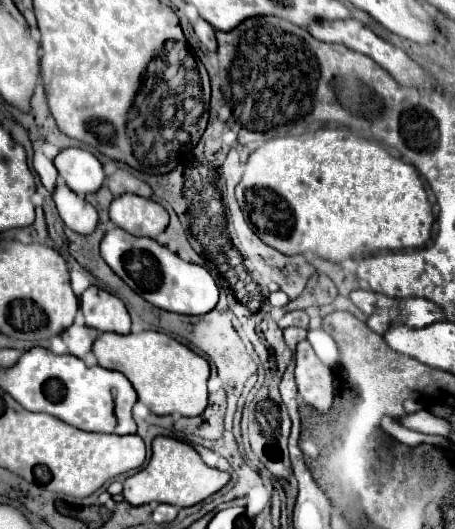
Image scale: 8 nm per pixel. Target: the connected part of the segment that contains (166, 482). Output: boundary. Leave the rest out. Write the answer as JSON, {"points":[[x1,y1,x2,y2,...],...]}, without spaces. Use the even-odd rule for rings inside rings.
{"points":[[157,436,153,440,153,454,147,468,143,468,141,472,125,480,123,498,133,506,151,504,151,502,165,502,173,506,193,506,205,500,207,496,219,492,227,482,229,482,229,474,207,466,189,444,183,444,173,438]]}

